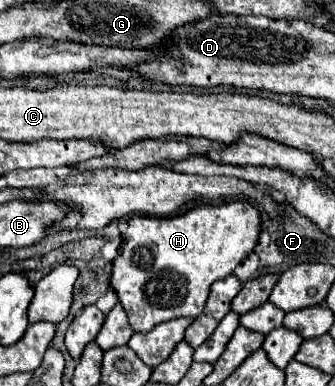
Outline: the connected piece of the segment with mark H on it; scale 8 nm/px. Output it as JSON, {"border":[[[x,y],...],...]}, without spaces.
{"border":[[[231,200],[225,204],[199,204],[185,214],[171,218],[155,216],[133,216],[129,228],[123,234],[123,244],[117,258],[113,260],[113,278],[111,288],[123,304],[129,324],[135,332],[149,332],[161,322],[175,320],[181,316],[197,318],[203,312],[205,300],[209,296],[209,286],[215,280],[221,280],[253,252],[261,234],[261,214],[247,200]]]}

